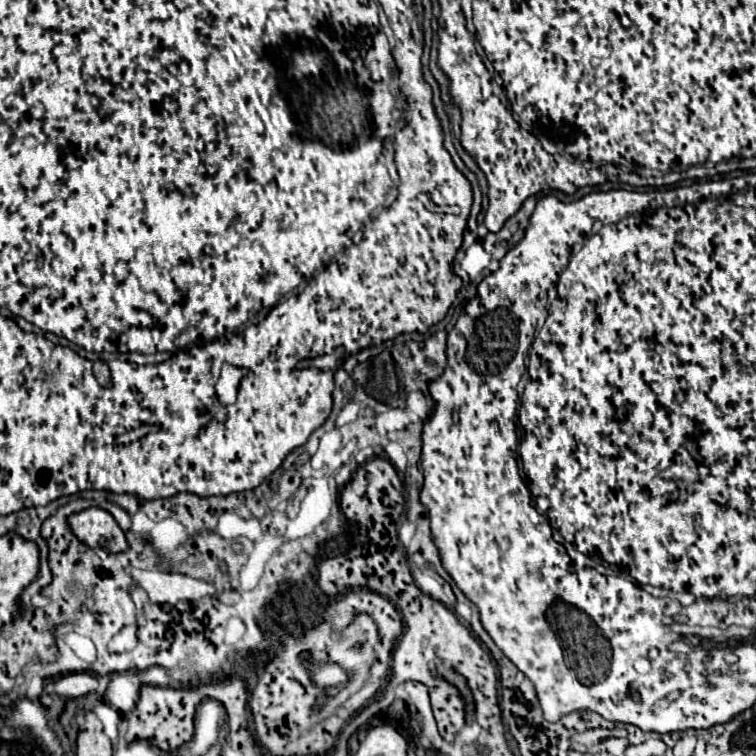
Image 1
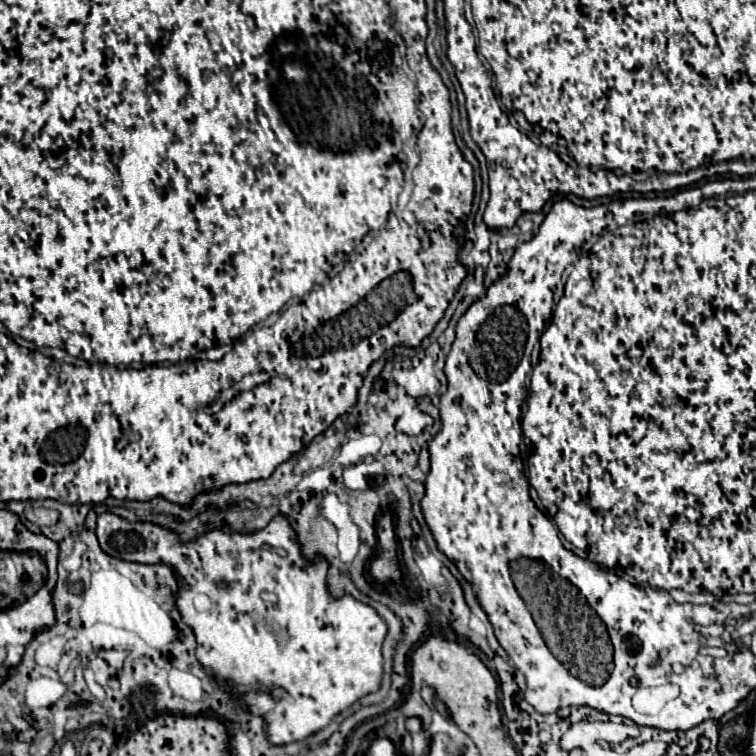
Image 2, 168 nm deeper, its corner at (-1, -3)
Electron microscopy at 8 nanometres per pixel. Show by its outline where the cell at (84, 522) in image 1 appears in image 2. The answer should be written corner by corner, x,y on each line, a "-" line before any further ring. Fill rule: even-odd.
100,513
98,515
98,527
96,527
96,535
98,535
98,541
100,541
100,547
104,553
116,557
116,559
122,559
122,561
136,561
136,563
166,563
166,565
172,565
176,569
176,579
178,579
178,595
176,595
176,603
178,603
178,609
182,613
182,619
184,623
188,623
194,633
196,633
196,641
198,641
198,649
196,649
196,655
200,659
200,663
210,671
214,673
216,677
224,677
224,679
230,679
234,685
242,685
242,683
248,683
248,681
254,681
258,679
264,687
270,687
270,685
280,685
288,691
288,699
272,699
270,695
262,693
262,695
246,695
244,699
248,699
246,703
250,705
252,713
258,713
266,719
266,731
268,731
268,739
276,745
284,745
284,743
290,743
290,741
298,741
298,739
304,739
320,729
324,729
334,715
338,715
340,711
348,709
352,703
356,703
360,697
376,691
380,687
380,679
382,679
382,641
386,637
386,623
380,619
380,615
368,607
368,605
362,605
360,601
356,601
354,597
350,595
344,595
342,599
332,599
328,595
328,587
326,587
326,571
328,571
328,563
322,559
322,557
316,557
310,565
302,559
300,555
300,545
296,543
296,537
294,537
294,531
288,523
286,517
276,517
270,521
270,525
258,533
252,533
252,535
226,535
222,529
212,529
208,533
204,533
202,537
194,539
194,541
180,541
174,533
158,527
158,525
152,525
152,523
130,523
114,513
-
222,579
226,581
226,587
216,587
216,581
-
262,593
272,593
272,601
266,601
262,597

